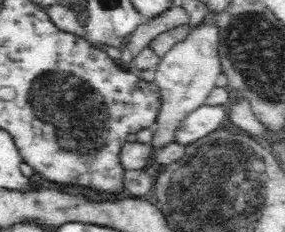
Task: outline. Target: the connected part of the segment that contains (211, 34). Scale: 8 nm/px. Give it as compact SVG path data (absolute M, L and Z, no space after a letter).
M200 23L187 31L187 35L177 45L173 45L161 58L157 67L154 84L159 88L159 109L154 115L154 125L151 127L153 139L150 146L153 151L175 142L176 129L182 119L205 105L215 81L221 72L218 29L214 25Z

